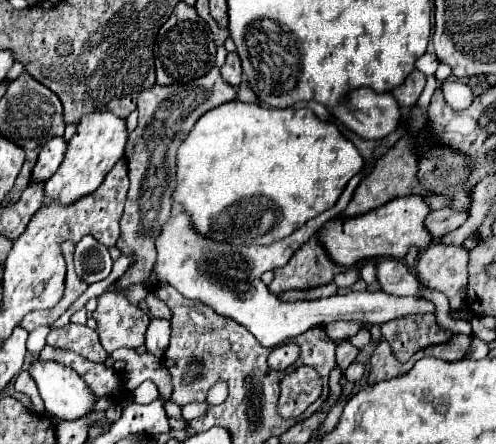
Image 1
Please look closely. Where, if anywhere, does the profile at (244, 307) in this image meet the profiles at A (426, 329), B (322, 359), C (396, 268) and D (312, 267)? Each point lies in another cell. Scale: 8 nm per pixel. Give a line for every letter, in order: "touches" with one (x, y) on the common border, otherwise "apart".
A: touches (407, 315)
B: touches (308, 329)
C: touches (400, 296)
D: touches (294, 252)

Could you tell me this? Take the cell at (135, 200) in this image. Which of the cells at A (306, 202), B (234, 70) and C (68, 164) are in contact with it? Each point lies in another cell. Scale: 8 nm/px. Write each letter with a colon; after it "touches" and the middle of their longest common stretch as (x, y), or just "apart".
A: touches (186, 138)
B: touches (226, 81)
C: touches (125, 145)

